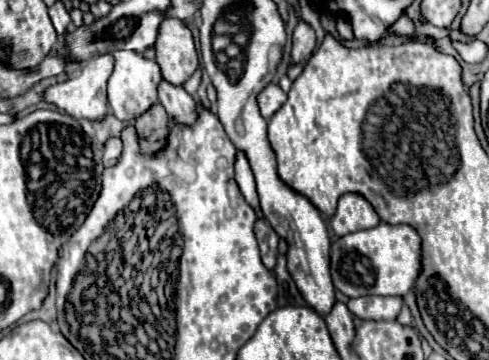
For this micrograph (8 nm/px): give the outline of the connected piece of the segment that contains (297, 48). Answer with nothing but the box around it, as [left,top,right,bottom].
[289,22,317,64]

